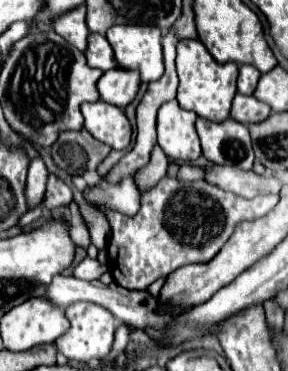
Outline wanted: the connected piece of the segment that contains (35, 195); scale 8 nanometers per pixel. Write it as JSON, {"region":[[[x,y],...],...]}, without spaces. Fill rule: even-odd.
{"region":[[[34,159],[30,163],[28,169],[28,179],[26,179],[26,201],[28,201],[28,209],[34,209],[36,205],[42,203],[44,199],[44,187],[46,187],[46,177],[48,177],[48,169],[44,165],[42,159]]]}

